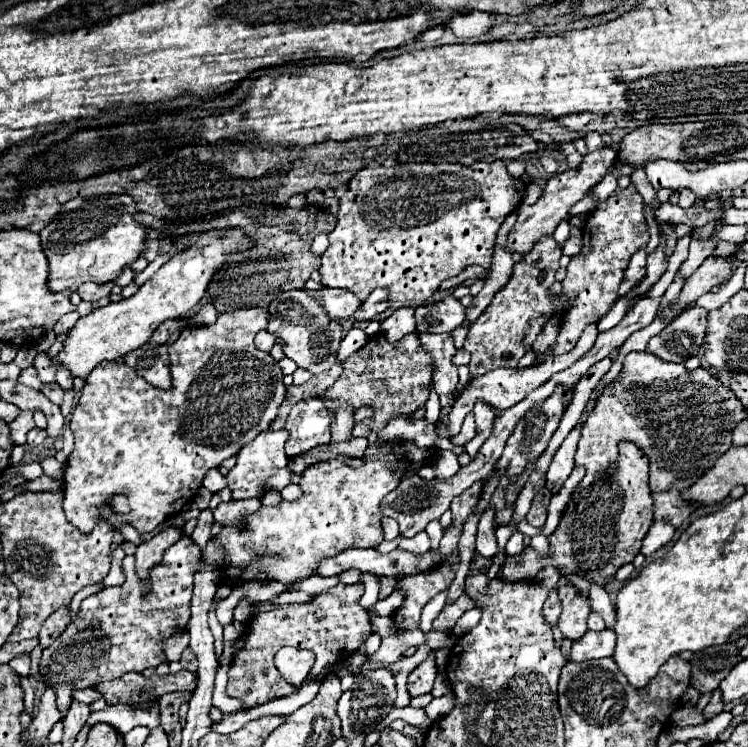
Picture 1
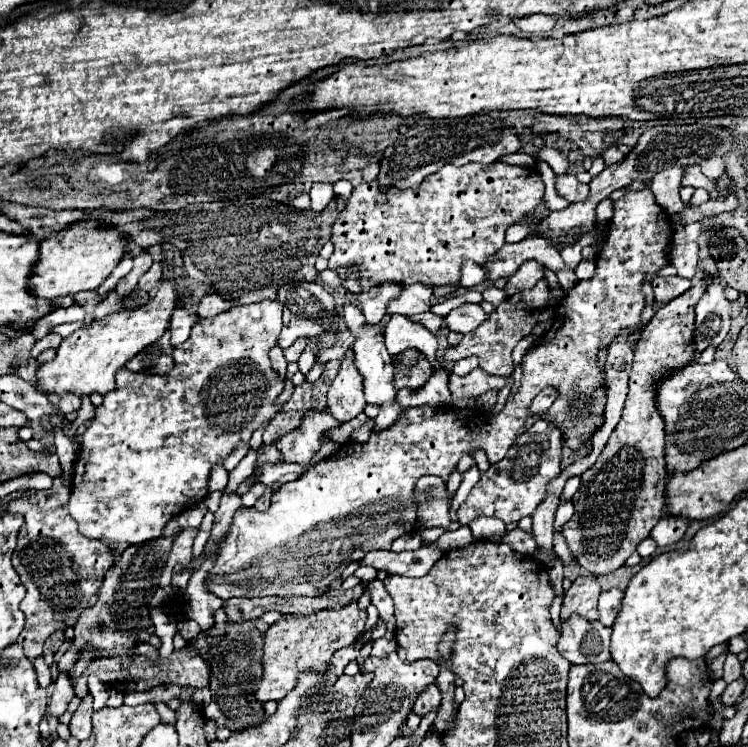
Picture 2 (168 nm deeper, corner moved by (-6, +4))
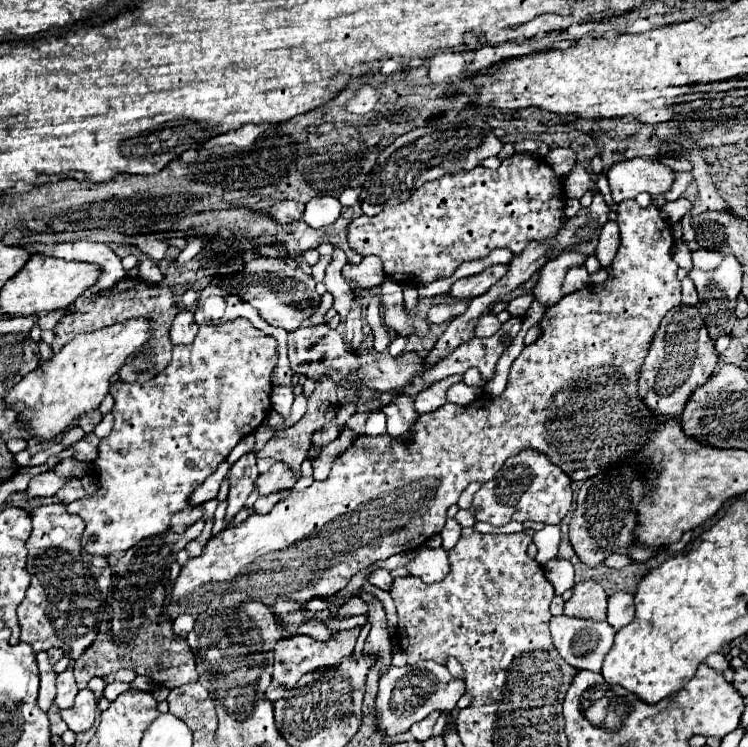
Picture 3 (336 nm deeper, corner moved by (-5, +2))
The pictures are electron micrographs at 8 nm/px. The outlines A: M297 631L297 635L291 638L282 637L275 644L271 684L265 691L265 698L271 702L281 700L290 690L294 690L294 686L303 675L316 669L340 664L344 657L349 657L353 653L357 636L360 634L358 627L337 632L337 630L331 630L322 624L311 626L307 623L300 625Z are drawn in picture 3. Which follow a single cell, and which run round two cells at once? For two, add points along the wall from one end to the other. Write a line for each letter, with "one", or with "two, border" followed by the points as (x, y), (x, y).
A: two, border (337, 632), (326, 640), (318, 640), (303, 633), (298, 634)

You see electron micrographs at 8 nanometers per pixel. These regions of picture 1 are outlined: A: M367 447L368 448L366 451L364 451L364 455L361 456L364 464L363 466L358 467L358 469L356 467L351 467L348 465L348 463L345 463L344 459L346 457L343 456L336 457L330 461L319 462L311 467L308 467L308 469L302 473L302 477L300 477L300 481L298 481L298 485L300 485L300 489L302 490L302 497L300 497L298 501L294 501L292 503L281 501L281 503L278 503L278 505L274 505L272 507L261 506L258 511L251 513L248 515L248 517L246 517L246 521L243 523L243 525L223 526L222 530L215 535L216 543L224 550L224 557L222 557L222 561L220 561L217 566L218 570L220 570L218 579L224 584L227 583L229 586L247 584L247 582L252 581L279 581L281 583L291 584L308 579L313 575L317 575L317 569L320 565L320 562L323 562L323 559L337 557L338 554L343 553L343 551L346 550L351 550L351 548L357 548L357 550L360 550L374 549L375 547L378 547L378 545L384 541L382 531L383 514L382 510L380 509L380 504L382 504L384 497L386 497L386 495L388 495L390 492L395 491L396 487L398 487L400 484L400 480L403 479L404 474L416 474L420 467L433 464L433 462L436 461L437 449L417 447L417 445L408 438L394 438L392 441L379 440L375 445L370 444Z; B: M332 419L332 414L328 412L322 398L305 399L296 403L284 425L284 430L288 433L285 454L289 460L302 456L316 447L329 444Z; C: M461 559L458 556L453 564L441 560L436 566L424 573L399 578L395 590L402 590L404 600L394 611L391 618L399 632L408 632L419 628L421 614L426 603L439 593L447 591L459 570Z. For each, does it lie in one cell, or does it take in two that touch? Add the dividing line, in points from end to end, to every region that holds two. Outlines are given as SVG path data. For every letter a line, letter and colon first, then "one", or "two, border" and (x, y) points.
A: one
B: one
C: one

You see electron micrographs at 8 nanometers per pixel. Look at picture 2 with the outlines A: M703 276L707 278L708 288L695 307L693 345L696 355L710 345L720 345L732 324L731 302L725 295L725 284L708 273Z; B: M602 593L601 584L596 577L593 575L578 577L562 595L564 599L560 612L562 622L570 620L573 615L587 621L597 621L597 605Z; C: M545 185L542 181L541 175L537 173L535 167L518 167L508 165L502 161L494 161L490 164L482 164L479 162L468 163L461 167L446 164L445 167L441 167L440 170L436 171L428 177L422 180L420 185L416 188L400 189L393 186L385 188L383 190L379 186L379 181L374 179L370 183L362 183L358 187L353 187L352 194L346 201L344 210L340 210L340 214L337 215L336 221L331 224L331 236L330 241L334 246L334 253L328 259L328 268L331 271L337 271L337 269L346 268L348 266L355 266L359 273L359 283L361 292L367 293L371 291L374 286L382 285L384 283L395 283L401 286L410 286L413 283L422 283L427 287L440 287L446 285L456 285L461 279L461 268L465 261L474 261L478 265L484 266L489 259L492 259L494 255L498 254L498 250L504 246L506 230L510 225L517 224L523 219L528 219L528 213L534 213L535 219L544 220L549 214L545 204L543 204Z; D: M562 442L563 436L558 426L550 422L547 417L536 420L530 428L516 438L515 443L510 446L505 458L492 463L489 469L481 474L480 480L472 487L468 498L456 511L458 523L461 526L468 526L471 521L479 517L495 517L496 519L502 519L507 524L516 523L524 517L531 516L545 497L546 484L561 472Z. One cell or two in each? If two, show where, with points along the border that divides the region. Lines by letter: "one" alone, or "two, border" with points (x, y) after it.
A: one
B: one
C: one
D: one

